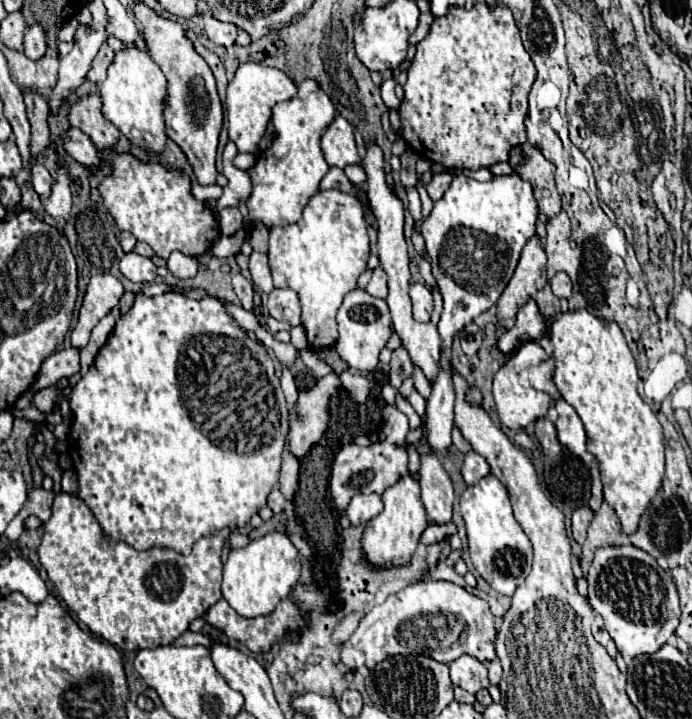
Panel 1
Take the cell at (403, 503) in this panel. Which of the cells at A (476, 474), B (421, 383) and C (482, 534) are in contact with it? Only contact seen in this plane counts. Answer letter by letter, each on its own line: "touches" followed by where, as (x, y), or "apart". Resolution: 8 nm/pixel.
A: apart
B: apart
C: apart

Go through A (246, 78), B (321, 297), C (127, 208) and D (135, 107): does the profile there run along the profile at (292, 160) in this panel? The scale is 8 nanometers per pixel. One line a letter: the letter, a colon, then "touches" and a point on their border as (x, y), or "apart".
A: touches (283, 101)
B: touches (301, 216)
C: touches (214, 241)
D: apart

